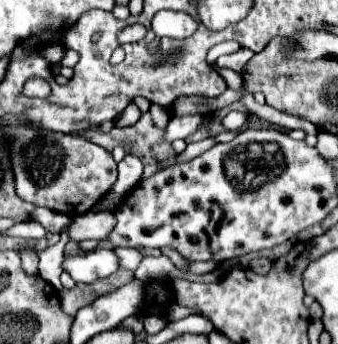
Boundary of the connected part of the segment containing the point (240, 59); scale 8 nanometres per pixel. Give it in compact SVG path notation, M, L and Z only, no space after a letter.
M241 48L239 51L220 56L216 64L221 67L233 68L235 72L241 72L243 70L243 66L249 62L249 58L253 56L253 52L247 48Z

